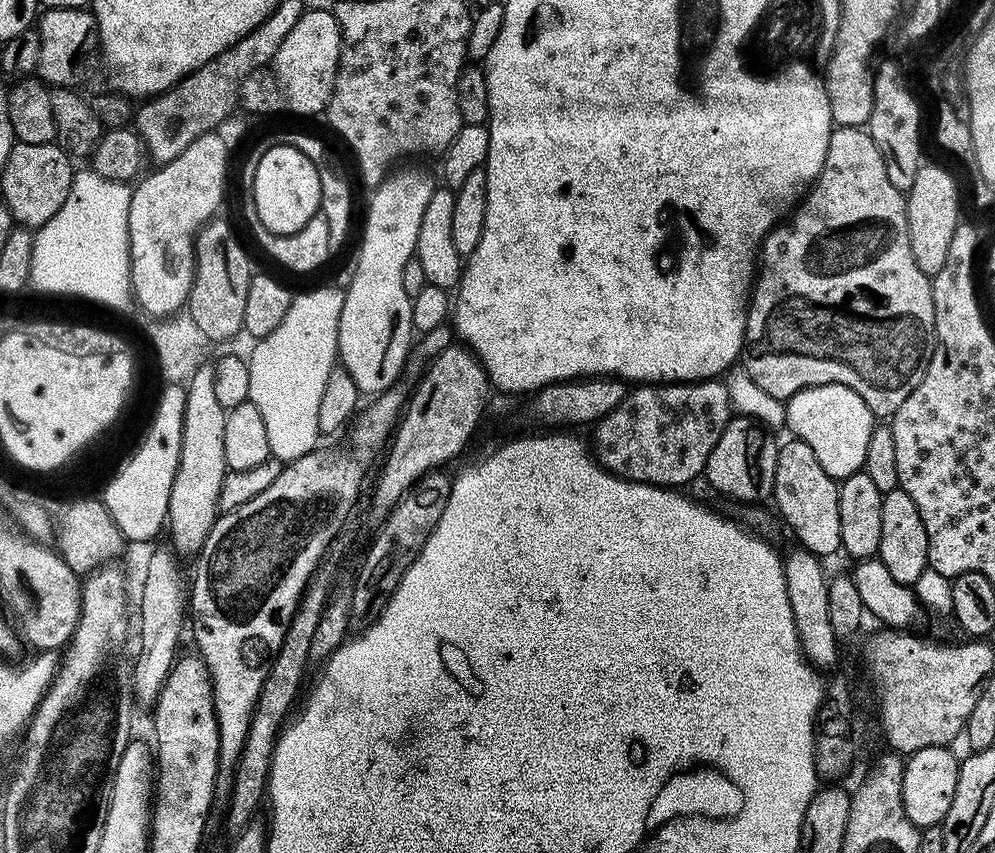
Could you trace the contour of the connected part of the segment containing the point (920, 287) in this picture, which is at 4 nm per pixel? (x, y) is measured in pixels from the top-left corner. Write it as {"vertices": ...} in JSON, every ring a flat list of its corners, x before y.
{"vertices":[[833,127,830,134,830,142,826,150,826,162,822,166,820,175,816,177,814,183,809,187,806,195,799,201,798,207,783,222,776,225,769,232,762,245,762,251,758,256,758,275,754,280,754,287,750,293,750,303,748,305,748,321,746,322,746,330,744,331,744,350,742,353,742,367,746,370,746,374,750,374,750,378,754,378,754,382,758,382,761,390,766,390,766,394,772,395,787,402,794,394,798,394,807,388,814,386,826,386,827,384,841,384,850,390,854,390,854,394,858,394,858,398,862,398,862,402,866,402,866,406,872,411,873,417,890,418,898,410,898,406,902,406,902,402,906,402,906,398,910,398,910,394,914,394,914,386,918,386,918,382,922,382,922,378,926,374,926,366,930,366,930,358,932,351,936,349,936,311,934,310,934,298,932,297,932,281,926,274,922,274,922,270,918,270,918,266,914,262,914,250,910,246,910,234,908,233,908,201,905,193,898,190,898,186,894,186,890,182,890,178,886,175,886,162,882,162,882,154,878,154,878,146,874,146,874,138,864,128,841,128]]}

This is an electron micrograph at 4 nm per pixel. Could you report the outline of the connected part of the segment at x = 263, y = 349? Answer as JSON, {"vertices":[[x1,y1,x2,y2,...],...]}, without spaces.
{"vertices":[[316,288,301,296,293,295,286,318,278,322,278,330,259,337,252,356,247,357,250,370,248,399,262,413,272,456,281,462,302,458,317,447,316,419,326,375,324,348,335,350,338,346,343,305,344,292,341,289]]}

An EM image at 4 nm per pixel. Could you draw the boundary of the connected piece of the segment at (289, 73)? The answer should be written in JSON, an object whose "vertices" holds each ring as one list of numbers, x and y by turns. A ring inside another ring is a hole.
{"vertices":[[309,7,294,22,294,30,286,34,274,61,274,70,284,87,288,99,287,107,300,116,323,113,336,89,336,78,340,71,340,31,335,11]]}

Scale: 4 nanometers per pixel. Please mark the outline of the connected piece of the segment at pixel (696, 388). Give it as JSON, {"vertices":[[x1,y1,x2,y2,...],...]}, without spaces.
{"vertices":[[723,379,697,380,691,384,646,384,629,391,606,418,602,418,591,429,590,451,598,463,623,480,639,484,654,484,658,488,675,489,676,484,688,484,695,476,704,476,704,467,710,458,710,450,718,446,722,430,726,430,732,419,732,394]]}

